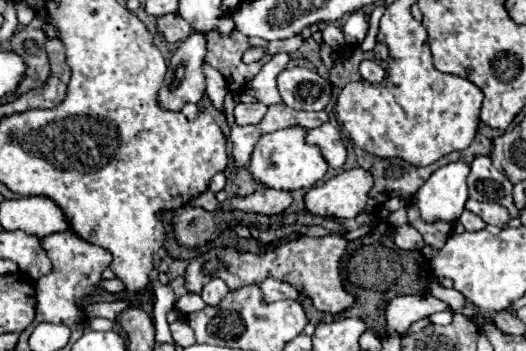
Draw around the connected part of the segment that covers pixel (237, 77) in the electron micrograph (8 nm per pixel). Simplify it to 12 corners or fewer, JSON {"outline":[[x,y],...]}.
{"outline":[[212,30],[222,40],[218,70],[230,92],[238,94],[260,72],[262,64],[244,64],[248,36]]}

